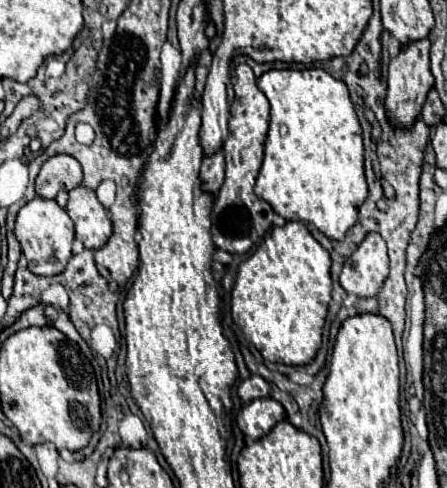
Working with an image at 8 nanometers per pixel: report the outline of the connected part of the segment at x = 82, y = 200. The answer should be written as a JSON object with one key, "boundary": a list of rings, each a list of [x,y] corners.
{"boundary":[[[85,186],[69,192],[67,214],[75,222],[75,236],[89,250],[99,250],[111,236],[113,226],[107,210],[97,200],[97,194]]]}

